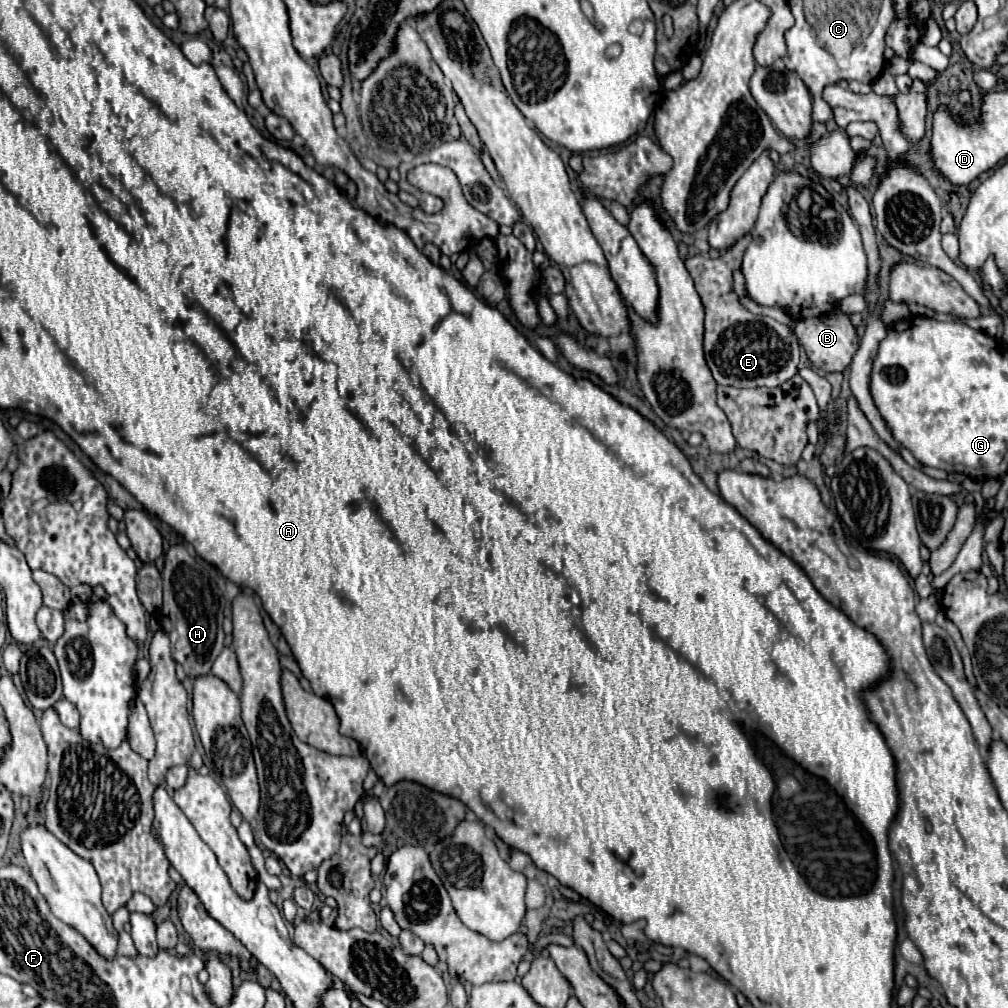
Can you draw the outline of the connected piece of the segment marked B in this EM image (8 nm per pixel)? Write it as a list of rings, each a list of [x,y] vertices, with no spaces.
[[[838,308],[830,314],[824,314],[822,318],[814,320],[798,320],[794,326],[794,334],[798,342],[804,346],[808,360],[818,366],[822,372],[844,372],[848,364],[852,362],[854,352],[858,350],[858,340],[856,340],[856,330],[852,328],[850,318],[840,312]]]

